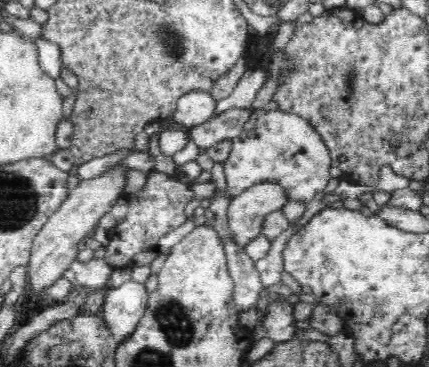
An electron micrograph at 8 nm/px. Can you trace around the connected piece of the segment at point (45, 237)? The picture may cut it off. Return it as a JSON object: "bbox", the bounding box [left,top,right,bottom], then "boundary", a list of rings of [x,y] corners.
{"bbox":[26,161,130,296],"boundary":[[[119,161],[119,164],[101,172],[97,178],[81,179],[73,190],[68,189],[66,197],[35,237],[26,274],[33,294],[38,296],[45,293],[45,288],[52,285],[57,277],[71,267],[72,262],[77,259],[78,244],[81,240],[87,236],[100,235],[98,230],[100,218],[111,209],[118,198],[124,196],[130,170],[129,166],[123,166]]]}

